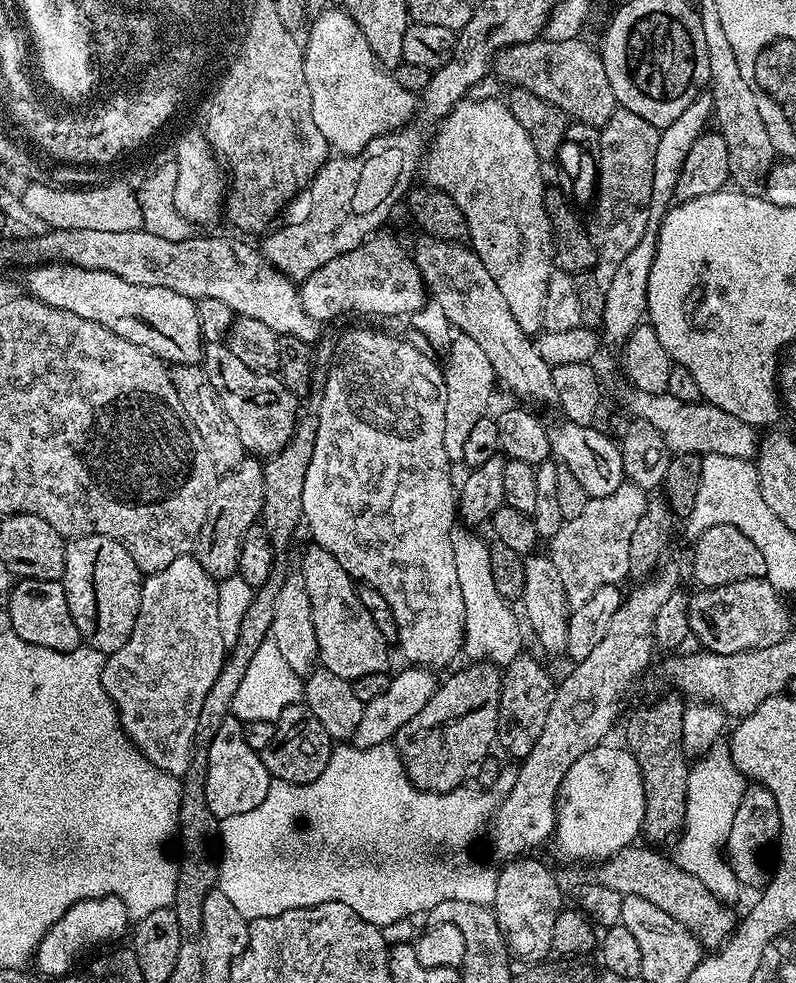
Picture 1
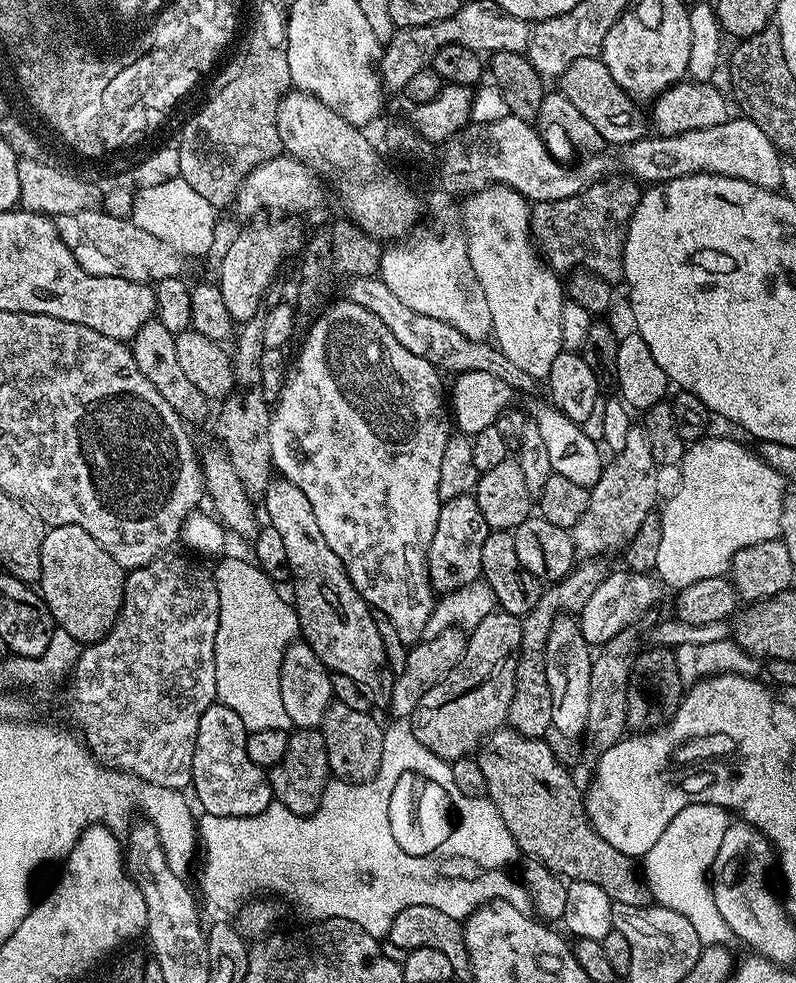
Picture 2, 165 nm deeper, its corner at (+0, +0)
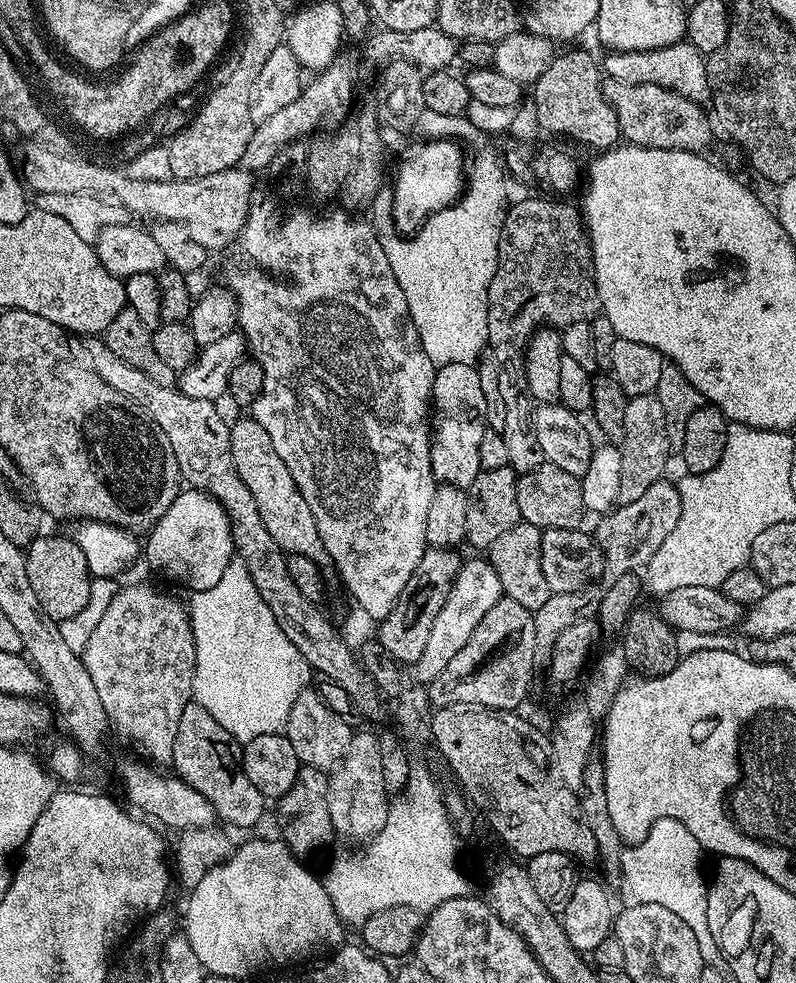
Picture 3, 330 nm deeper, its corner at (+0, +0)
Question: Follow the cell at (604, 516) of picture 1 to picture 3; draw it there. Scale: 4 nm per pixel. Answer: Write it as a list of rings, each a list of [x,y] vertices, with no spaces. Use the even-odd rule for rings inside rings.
[[[656,395],[631,397],[626,406],[624,423],[624,441],[618,445],[622,456],[622,478],[618,487],[619,503],[634,502],[645,490],[650,490],[654,482],[664,475],[668,464],[668,431],[666,418],[662,414],[662,402]]]

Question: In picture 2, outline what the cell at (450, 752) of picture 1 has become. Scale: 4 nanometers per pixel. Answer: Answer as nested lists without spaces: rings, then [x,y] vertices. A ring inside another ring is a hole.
[[[506,652],[480,682],[460,692],[452,700],[432,708],[426,716],[411,720],[414,738],[430,750],[430,754],[438,754],[438,758],[447,760],[462,760],[471,757],[480,745],[502,727],[505,727],[510,710],[510,702],[514,698],[514,682],[516,667],[520,652]]]

